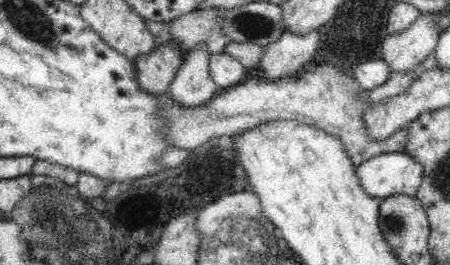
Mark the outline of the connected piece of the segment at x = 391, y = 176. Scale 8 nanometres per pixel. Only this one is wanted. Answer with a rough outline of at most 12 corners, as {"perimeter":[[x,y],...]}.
{"perimeter":[[407,153],[356,167],[373,198],[414,197],[424,168]]}

